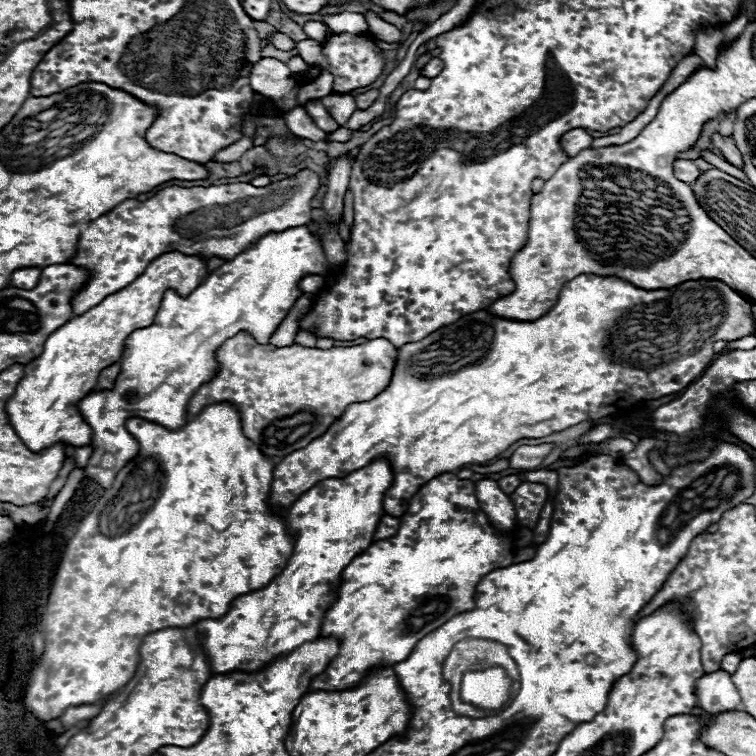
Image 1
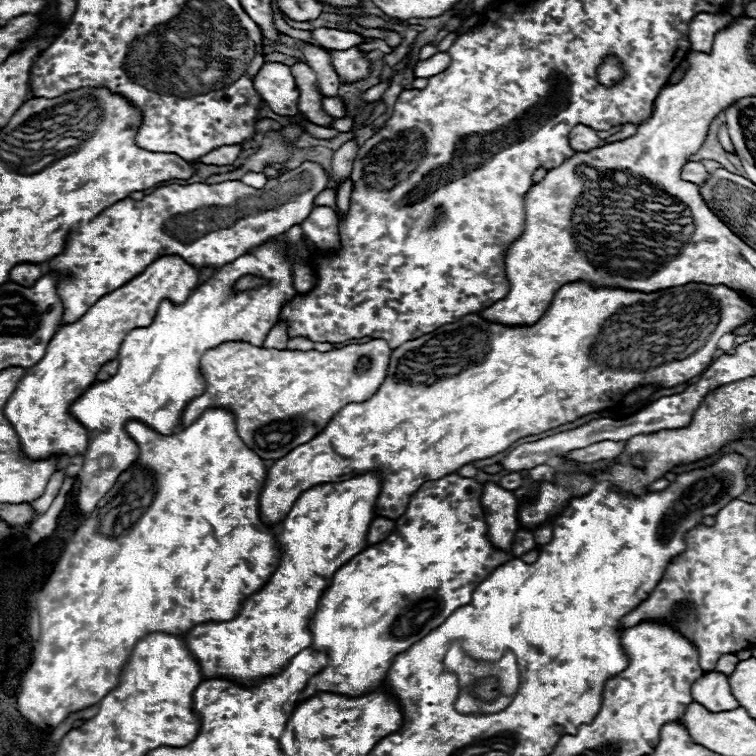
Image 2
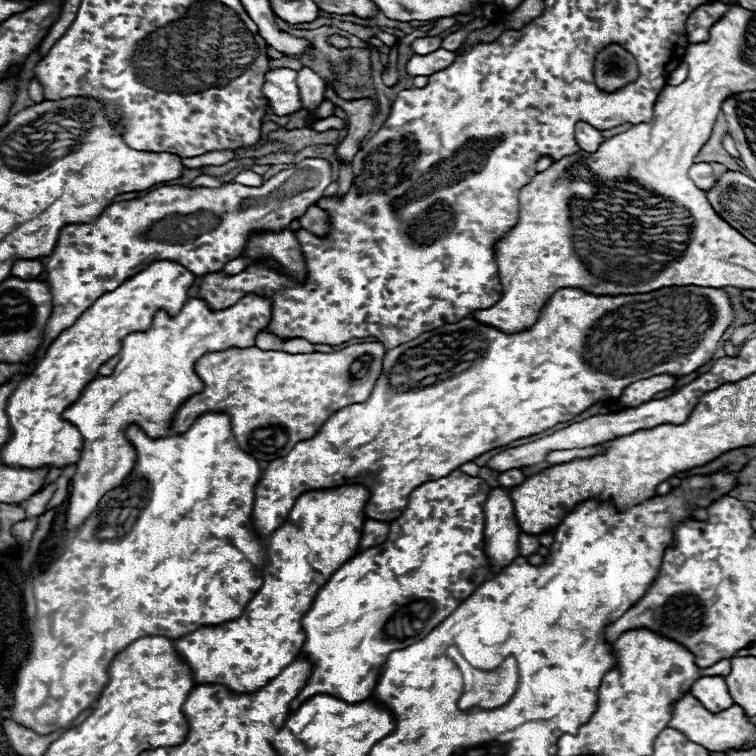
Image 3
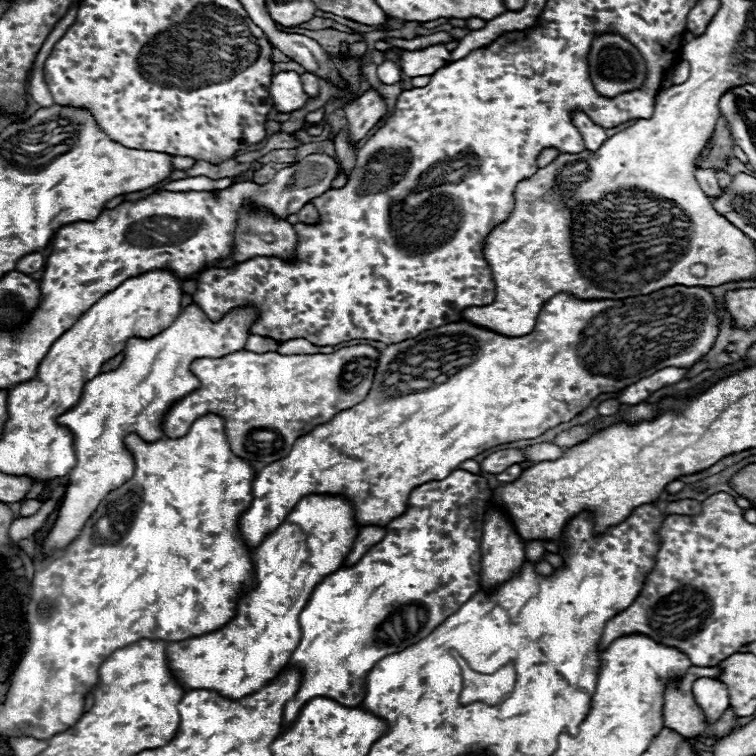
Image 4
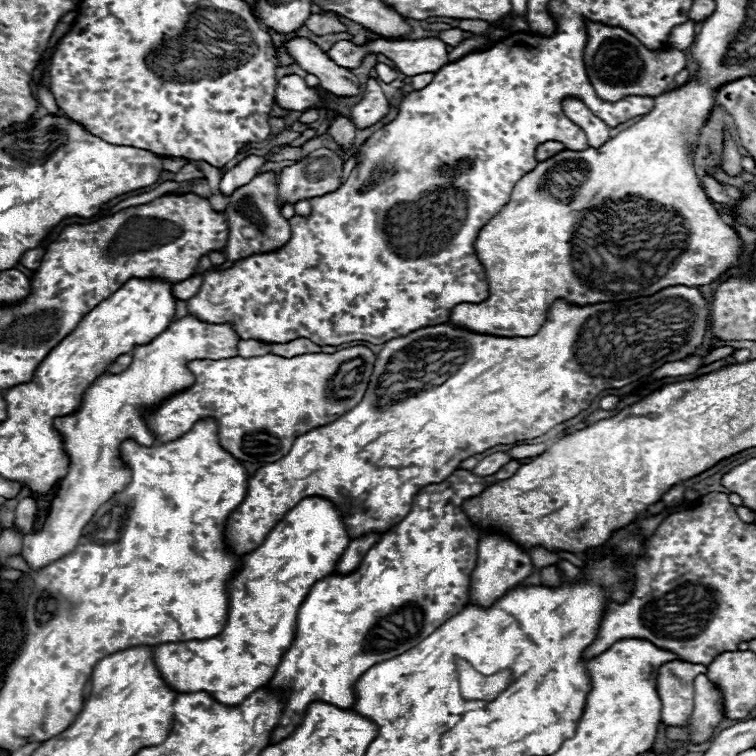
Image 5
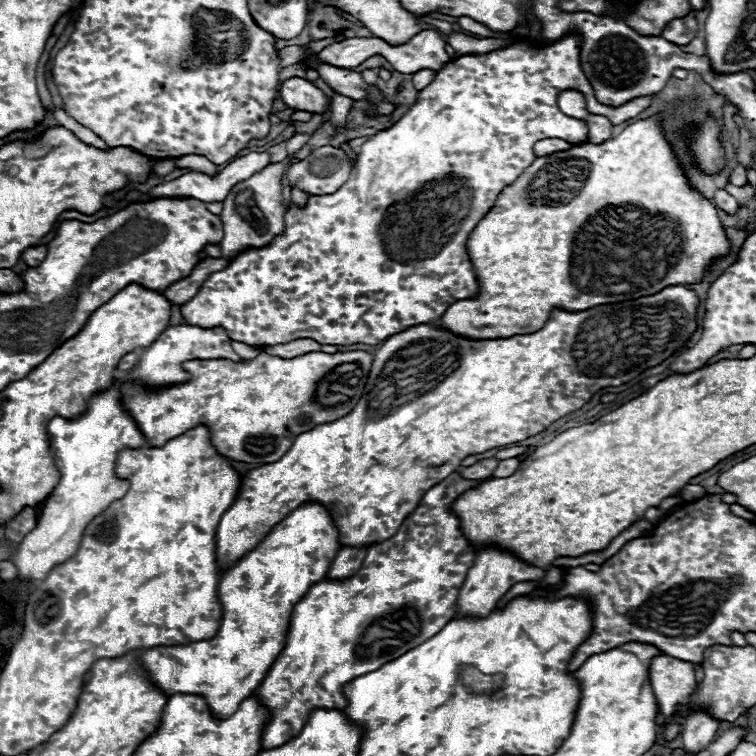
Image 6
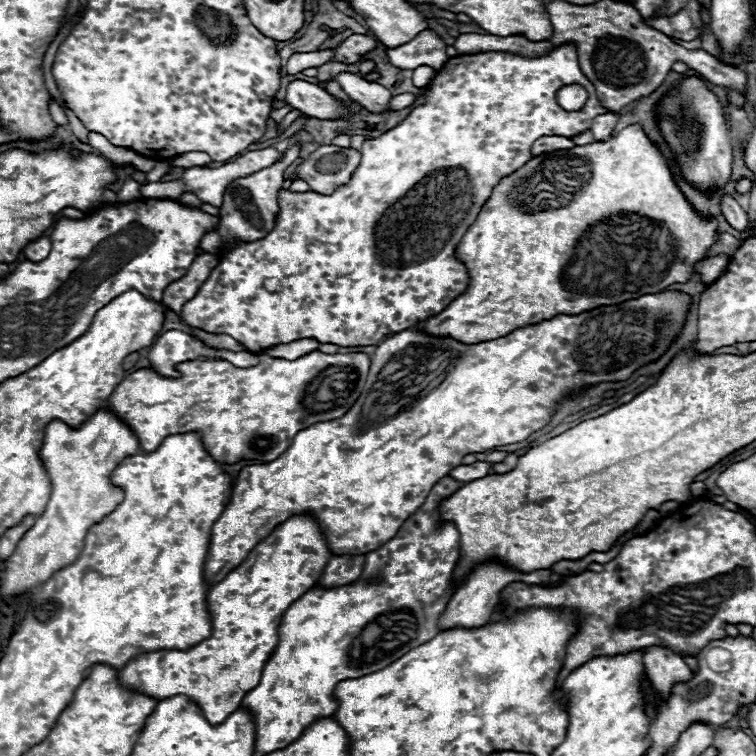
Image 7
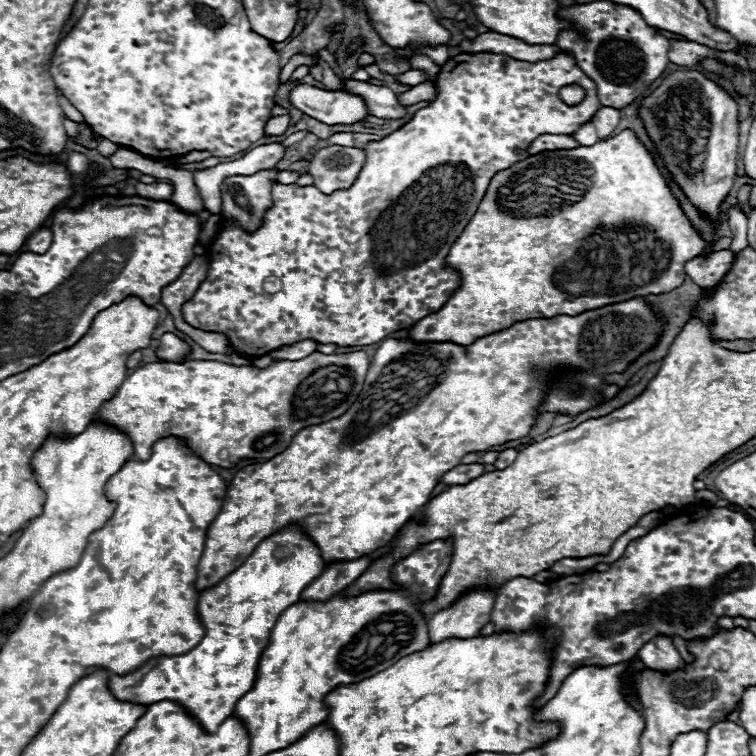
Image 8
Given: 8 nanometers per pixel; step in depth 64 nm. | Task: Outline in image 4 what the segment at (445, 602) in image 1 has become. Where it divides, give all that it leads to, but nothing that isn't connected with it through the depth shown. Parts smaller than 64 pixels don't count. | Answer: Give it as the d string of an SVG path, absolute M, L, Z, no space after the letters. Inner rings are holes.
M454 470L448 478L438 482L428 482L418 486L410 494L408 510L404 516L392 520L386 526L386 536L380 544L372 546L358 564L350 568L340 568L326 576L310 594L304 610L300 612L300 644L290 656L284 670L300 670L300 688L296 696L286 704L282 730L284 734L290 724L296 722L300 710L312 698L330 698L342 706L358 706L364 700L364 676L368 668L390 656L392 652L402 652L422 640L440 626L460 604L468 602L478 592L480 578L480 540L484 524L484 504L490 498L490 486L484 476L470 474L466 470Z

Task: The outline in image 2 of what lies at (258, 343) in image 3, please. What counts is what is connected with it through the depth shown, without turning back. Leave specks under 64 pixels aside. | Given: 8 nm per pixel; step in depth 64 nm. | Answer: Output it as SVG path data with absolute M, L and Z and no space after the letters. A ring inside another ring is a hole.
M276 324L270 332L268 332L268 336L266 336L266 340L264 340L264 348L276 348L276 350L280 350L280 348L286 348L286 342L288 342L290 338L288 338L288 334L286 334L286 324Z

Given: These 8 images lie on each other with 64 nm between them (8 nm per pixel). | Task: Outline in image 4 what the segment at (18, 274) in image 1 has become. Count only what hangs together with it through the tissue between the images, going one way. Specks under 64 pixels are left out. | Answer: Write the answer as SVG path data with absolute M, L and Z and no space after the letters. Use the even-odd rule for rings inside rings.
M32 252L32 254L28 254L16 262L16 270L20 270L22 274L38 272L38 270L42 270L42 266L44 266L42 252Z

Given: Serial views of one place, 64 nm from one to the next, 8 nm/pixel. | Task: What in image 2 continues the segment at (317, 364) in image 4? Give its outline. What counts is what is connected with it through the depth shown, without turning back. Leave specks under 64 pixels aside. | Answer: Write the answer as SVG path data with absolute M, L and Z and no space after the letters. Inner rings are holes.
M384 340L334 348L330 352L274 350L226 342L202 356L200 372L206 380L206 390L186 404L180 426L190 426L206 408L226 408L234 414L236 432L242 442L262 460L278 460L320 434L340 408L368 400L386 376L390 352Z

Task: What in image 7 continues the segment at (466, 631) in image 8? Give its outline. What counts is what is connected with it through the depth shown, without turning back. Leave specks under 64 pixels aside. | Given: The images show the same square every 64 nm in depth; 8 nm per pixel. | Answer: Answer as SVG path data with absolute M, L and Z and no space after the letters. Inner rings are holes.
M488 562L488 564L482 564L478 566L470 578L456 590L456 594L452 596L452 600L448 602L446 610L442 612L442 616L438 618L438 630L444 632L444 630L452 630L452 628L466 628L466 630L472 630L472 628L480 628L484 626L492 612L494 612L494 606L498 604L498 594L500 590L514 582L514 580L522 580L522 582L530 582L530 584L546 584L550 580L550 570L536 570L536 572L530 572L530 574L522 574L522 572L514 572L514 570L508 570L496 562Z

